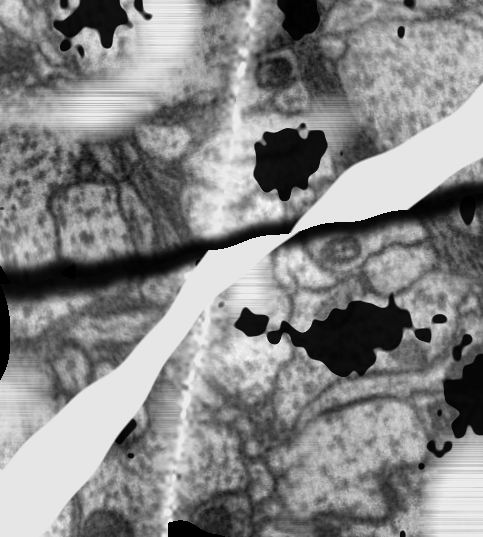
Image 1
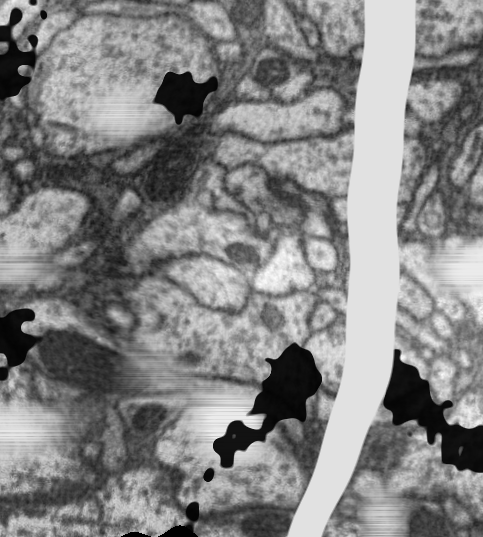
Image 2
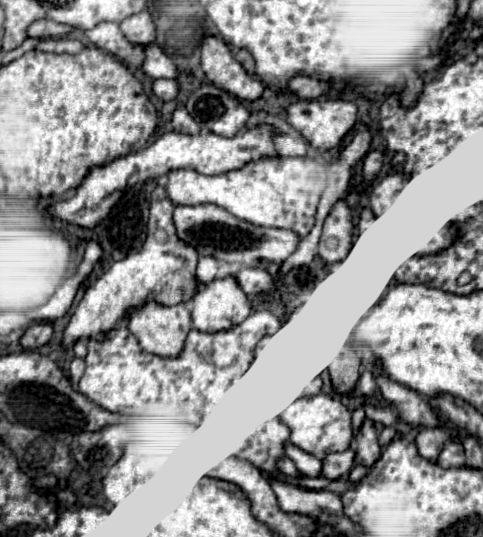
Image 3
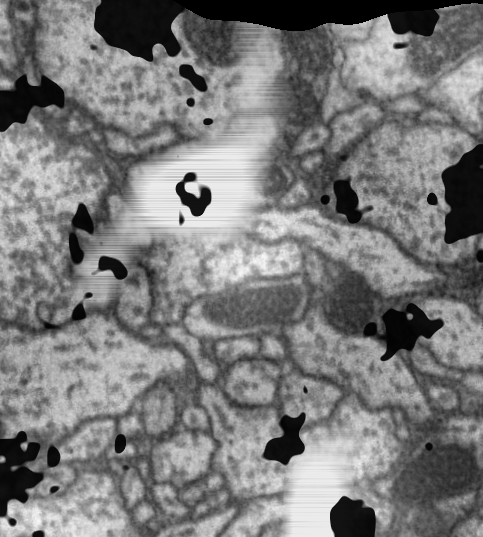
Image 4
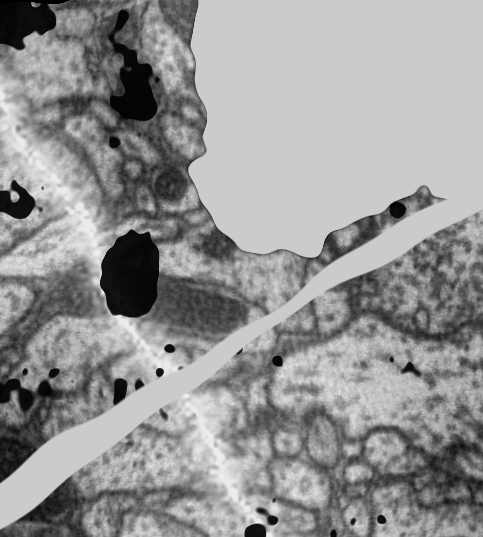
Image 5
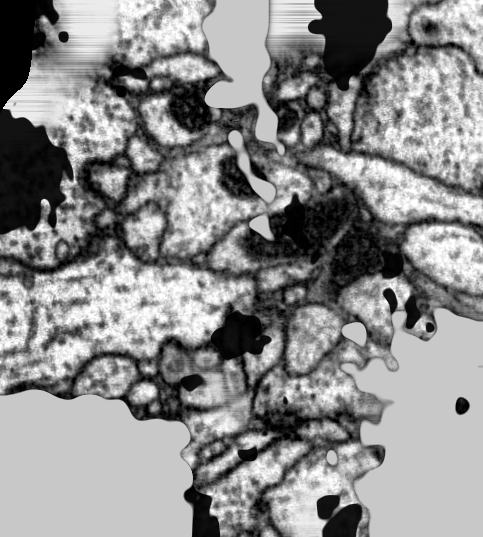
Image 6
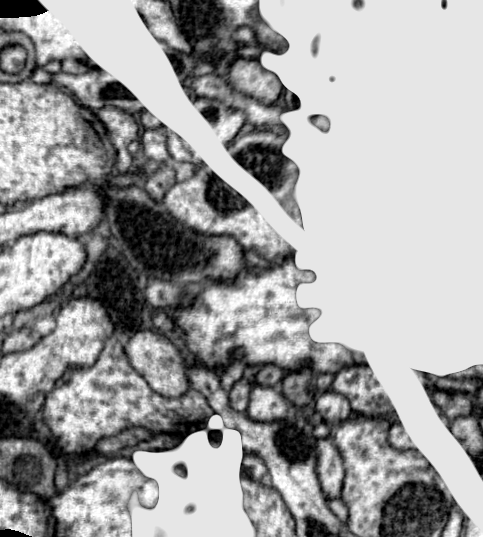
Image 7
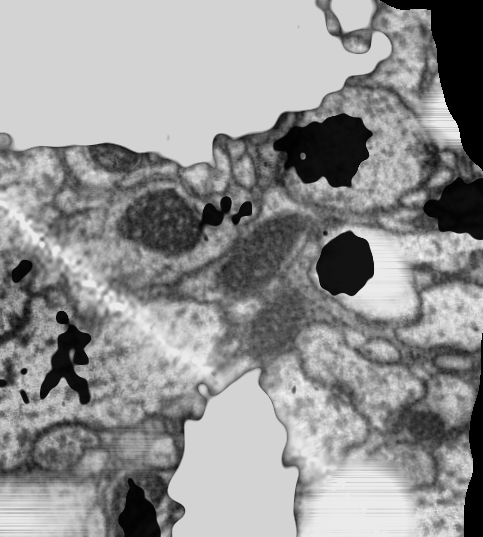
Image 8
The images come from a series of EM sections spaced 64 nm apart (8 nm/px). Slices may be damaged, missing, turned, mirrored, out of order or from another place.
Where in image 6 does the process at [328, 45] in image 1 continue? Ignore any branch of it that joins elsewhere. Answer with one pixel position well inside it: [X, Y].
[316, 99]

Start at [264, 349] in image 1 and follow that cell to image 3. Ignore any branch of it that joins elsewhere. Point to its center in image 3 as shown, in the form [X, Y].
[320, 425]

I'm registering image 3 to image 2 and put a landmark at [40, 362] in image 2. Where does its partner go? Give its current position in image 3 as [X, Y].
[9, 411]

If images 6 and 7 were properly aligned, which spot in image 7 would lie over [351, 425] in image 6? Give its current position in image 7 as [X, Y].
[124, 442]

